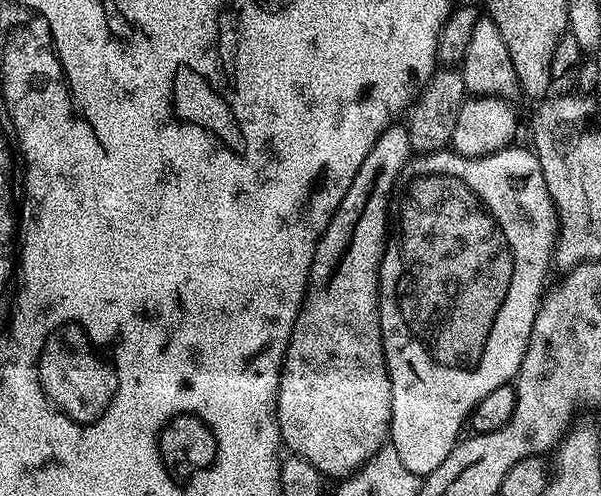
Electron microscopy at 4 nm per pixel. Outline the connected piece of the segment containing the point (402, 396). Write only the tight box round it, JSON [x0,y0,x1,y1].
[379,147,559,479]

